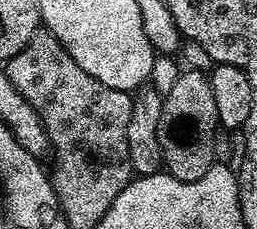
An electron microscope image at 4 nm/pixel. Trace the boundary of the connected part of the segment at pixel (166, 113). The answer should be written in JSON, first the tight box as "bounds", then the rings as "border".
{"bounds":[157,70,219,182],"border":[[[192,70],[182,71],[181,76],[175,78],[175,86],[171,86],[171,90],[161,102],[157,137],[164,171],[170,172],[183,182],[195,182],[203,178],[203,174],[207,174],[207,170],[215,162],[213,139],[216,138],[217,132],[219,133],[219,125],[215,94],[211,94],[208,75]]]}

